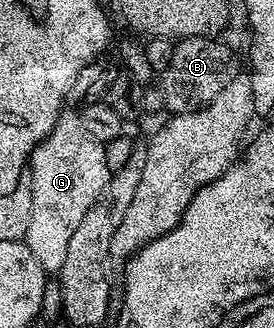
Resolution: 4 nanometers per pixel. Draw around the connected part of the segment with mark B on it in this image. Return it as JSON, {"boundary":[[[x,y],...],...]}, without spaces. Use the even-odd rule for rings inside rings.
{"boundary":[[[197,37],[195,39],[181,39],[176,48],[176,59],[172,59],[172,67],[168,67],[168,75],[163,78],[164,84],[158,87],[159,94],[164,95],[164,103],[168,106],[168,113],[181,115],[202,109],[236,75],[241,74],[241,60],[237,58],[231,46],[223,47],[212,37]]]}

